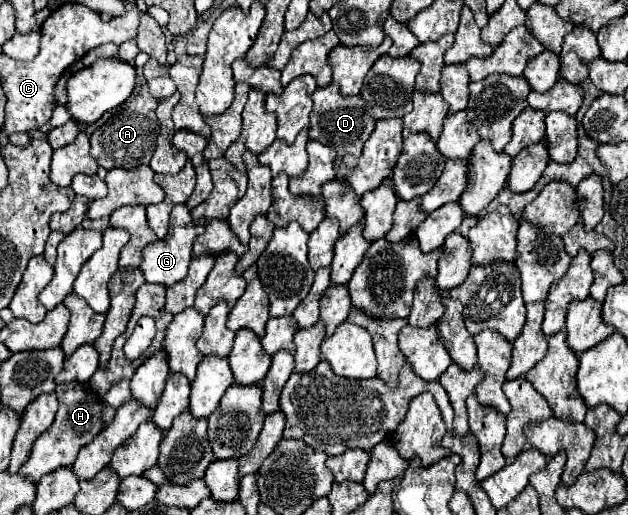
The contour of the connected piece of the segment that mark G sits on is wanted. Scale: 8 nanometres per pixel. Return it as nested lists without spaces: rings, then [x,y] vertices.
[[[177,205],[171,211],[171,223],[169,223],[169,233],[165,235],[165,239],[155,241],[153,245],[147,245],[143,249],[143,263],[141,263],[141,271],[145,273],[147,283],[161,283],[165,287],[175,285],[177,281],[185,279],[189,263],[191,263],[191,249],[193,249],[193,241],[199,235],[197,225],[191,219],[191,211],[187,205]]]

